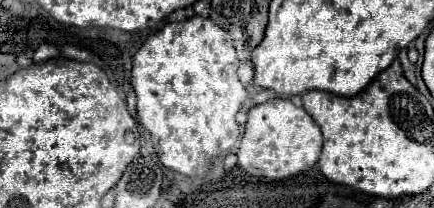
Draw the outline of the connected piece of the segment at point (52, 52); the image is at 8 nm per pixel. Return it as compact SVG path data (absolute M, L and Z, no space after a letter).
M49 44L41 45L33 55L33 62L38 63L43 60L61 57L60 51L57 47Z

